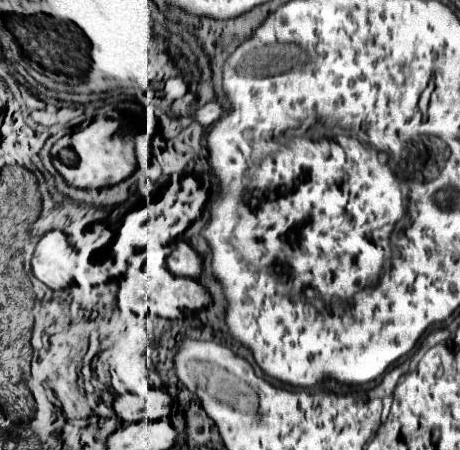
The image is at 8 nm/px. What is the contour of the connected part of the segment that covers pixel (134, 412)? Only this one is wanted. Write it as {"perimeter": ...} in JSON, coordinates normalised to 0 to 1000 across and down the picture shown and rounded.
{"perimeter":[[[263,878],[246,891],[246,913],[250,922],[267,936],[267,940],[293,940],[293,936],[311,936],[311,904],[298,878]]]}

